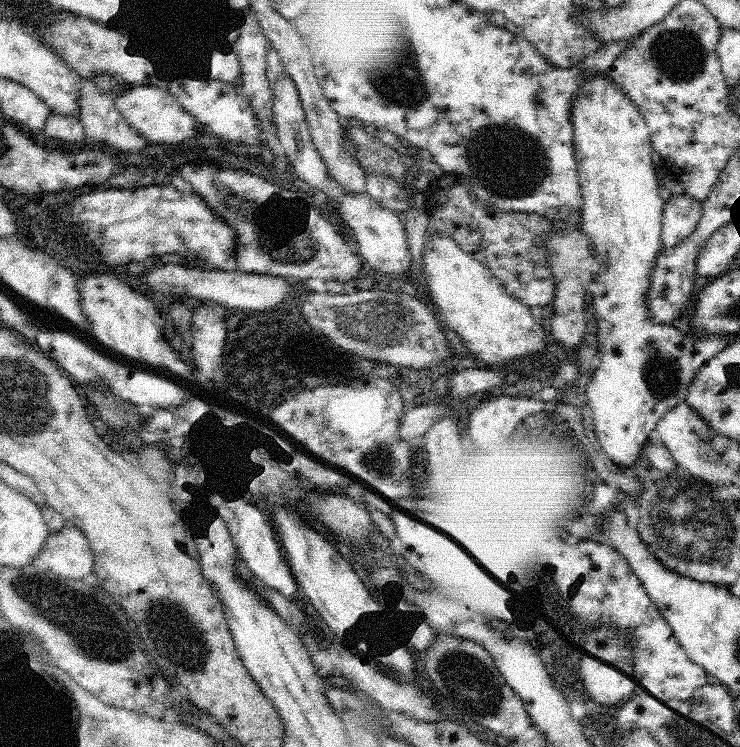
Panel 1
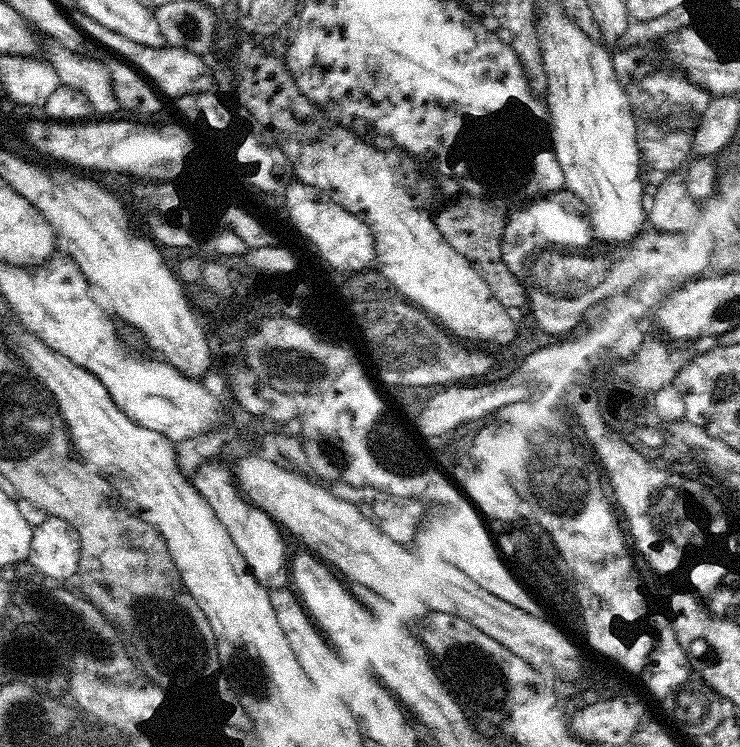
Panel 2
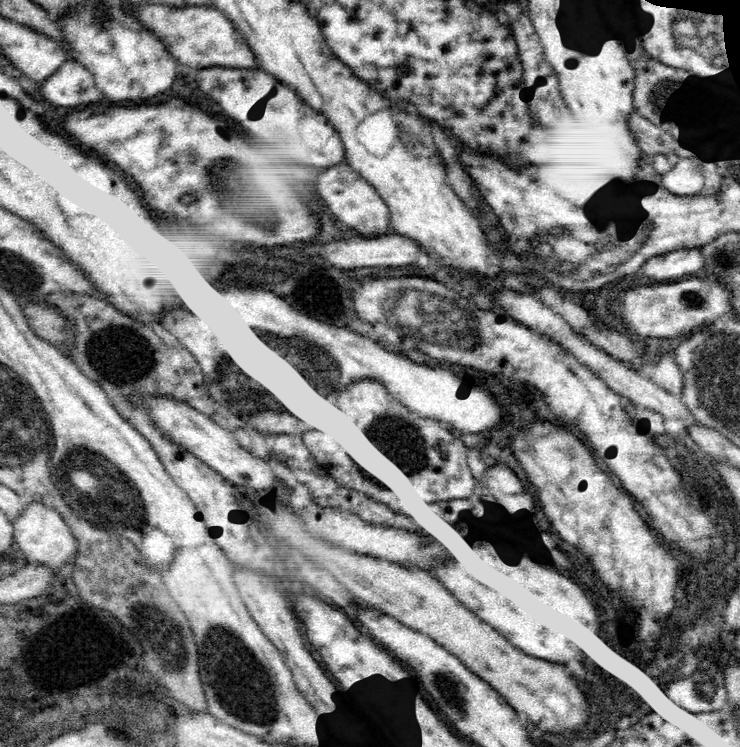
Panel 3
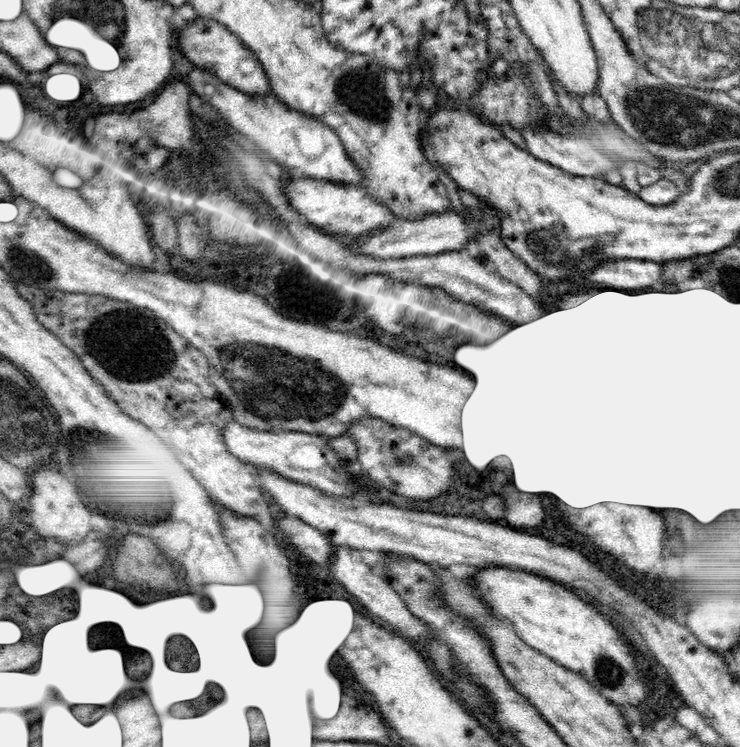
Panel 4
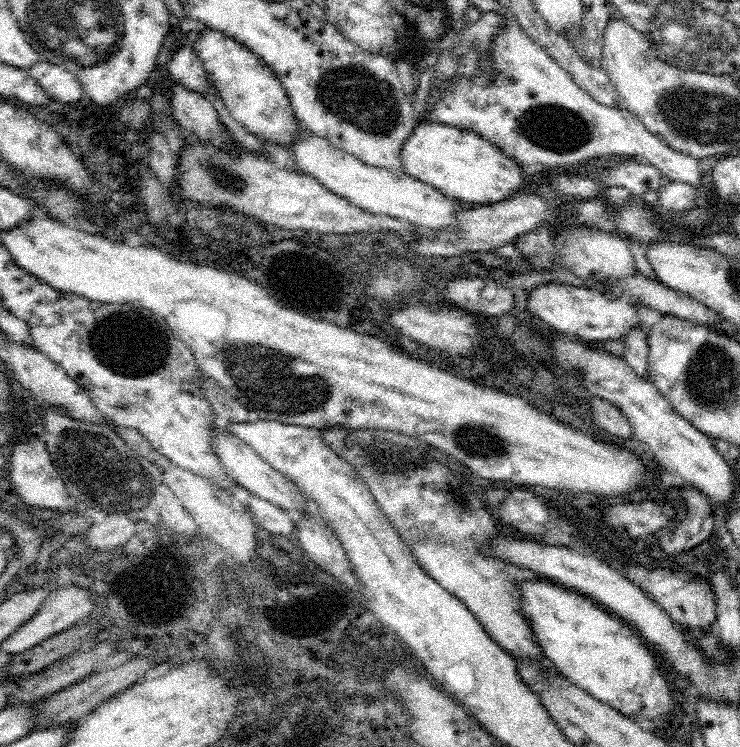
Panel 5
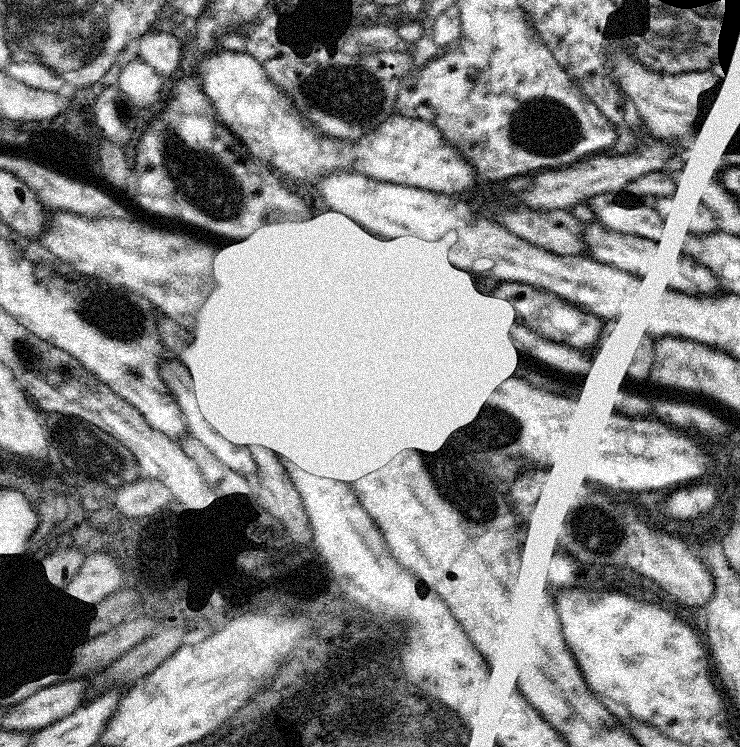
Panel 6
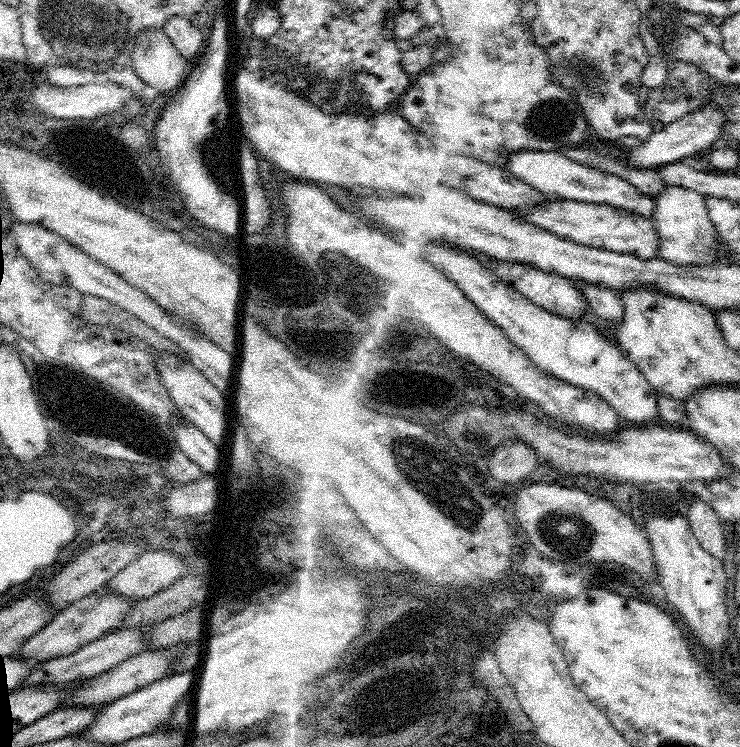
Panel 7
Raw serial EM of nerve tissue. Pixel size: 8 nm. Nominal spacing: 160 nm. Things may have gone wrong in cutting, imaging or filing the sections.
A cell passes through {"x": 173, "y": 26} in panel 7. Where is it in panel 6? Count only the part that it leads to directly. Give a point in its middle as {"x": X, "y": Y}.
{"x": 161, "y": 50}

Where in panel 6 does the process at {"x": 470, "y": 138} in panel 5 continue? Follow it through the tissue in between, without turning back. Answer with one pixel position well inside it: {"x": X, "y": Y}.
{"x": 253, "y": 107}

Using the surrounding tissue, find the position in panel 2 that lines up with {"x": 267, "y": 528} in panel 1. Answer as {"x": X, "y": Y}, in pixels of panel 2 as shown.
{"x": 264, "y": 539}

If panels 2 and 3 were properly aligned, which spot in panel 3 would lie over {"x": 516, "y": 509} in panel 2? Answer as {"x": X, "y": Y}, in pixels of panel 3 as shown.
{"x": 528, "y": 499}

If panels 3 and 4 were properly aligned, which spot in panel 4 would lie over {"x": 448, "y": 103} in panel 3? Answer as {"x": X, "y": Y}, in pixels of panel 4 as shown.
{"x": 439, "y": 87}

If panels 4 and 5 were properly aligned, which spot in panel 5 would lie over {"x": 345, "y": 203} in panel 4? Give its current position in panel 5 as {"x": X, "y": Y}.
{"x": 350, "y": 209}

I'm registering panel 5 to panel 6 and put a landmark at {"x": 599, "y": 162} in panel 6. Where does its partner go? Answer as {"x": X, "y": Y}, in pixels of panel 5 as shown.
{"x": 610, "y": 160}

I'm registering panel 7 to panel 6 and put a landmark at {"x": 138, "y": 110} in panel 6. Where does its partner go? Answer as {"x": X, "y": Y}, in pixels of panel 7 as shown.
{"x": 173, "y": 113}

